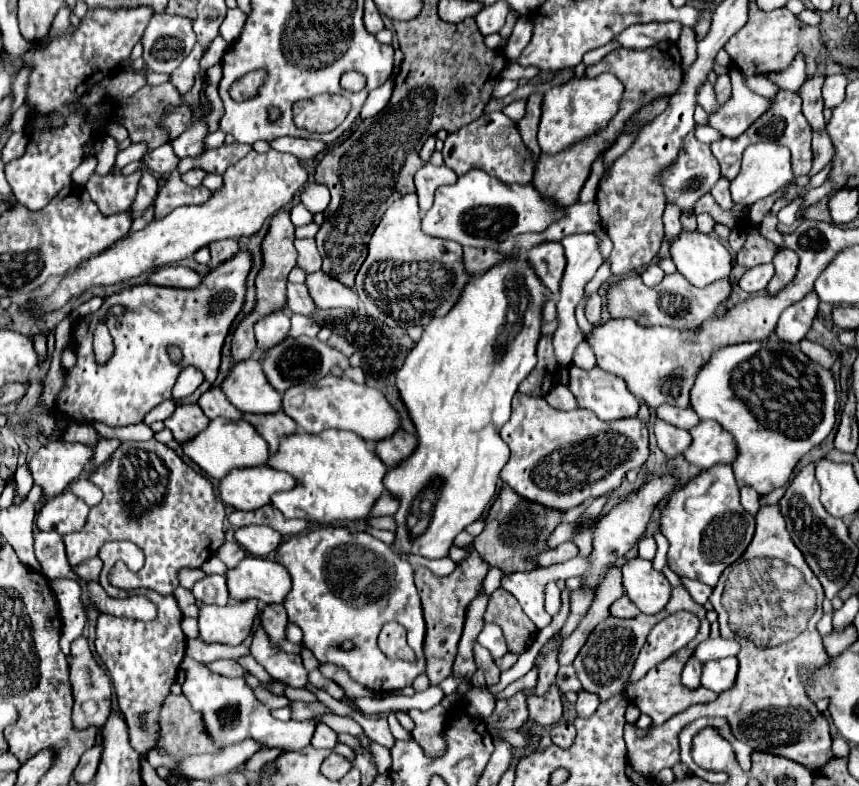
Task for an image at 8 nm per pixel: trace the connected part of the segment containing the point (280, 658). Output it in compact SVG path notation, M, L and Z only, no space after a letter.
M259 626L253 634L251 642L251 654L255 660L267 670L269 676L285 682L293 688L303 688L307 684L307 670L303 668L301 656L287 654L283 650L277 650L269 644L267 632Z

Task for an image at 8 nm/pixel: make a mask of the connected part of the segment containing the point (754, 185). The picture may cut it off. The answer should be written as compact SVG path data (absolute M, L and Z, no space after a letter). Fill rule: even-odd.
M759 142L749 146L743 152L743 166L741 172L735 180L731 180L731 196L737 204L741 206L751 206L753 202L771 196L773 192L777 192L783 184L791 182L793 172L791 172L791 162L789 162L789 152L787 148L779 146L779 144L771 144L771 142Z

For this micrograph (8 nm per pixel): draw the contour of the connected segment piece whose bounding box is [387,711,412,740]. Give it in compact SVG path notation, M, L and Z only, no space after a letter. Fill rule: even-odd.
M390 712L387 716L387 721L393 736L399 740L409 740L412 738L410 731L405 730L398 722L394 712Z

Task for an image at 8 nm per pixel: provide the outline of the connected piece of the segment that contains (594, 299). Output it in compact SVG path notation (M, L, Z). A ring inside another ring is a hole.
M593 294L587 302L587 308L585 308L585 316L587 320L595 326L595 324L601 324L601 316L603 316L603 306L605 306L605 298L601 294Z

